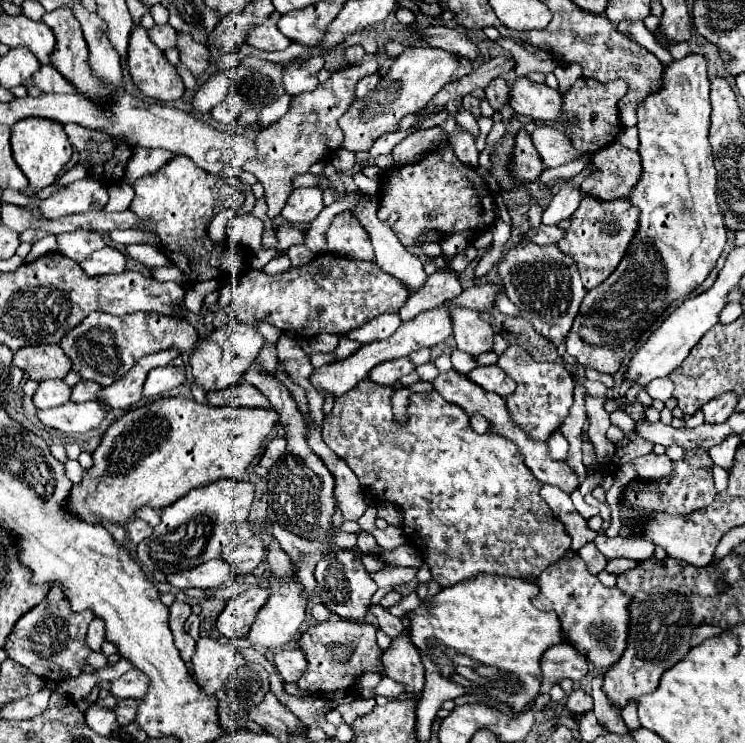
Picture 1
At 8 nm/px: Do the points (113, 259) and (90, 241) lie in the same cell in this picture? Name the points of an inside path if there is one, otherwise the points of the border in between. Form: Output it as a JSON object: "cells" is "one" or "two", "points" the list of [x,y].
{"cells":"two","points":[[80,264],[83,261],[85,261],[85,259],[87,259],[89,255],[92,255],[95,251],[98,251],[99,249],[102,249],[106,246]]}

